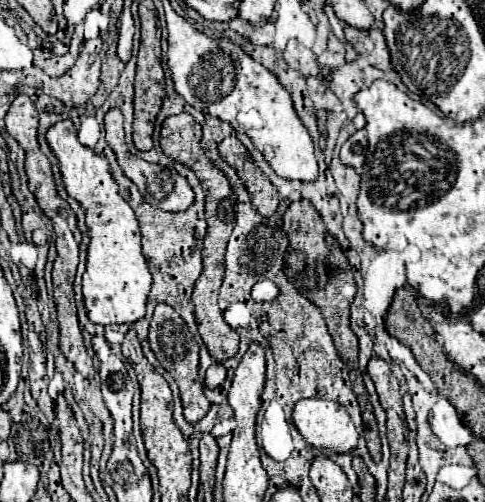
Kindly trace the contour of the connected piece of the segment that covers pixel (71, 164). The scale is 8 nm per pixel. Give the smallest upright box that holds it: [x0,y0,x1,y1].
[47,119,151,325]

